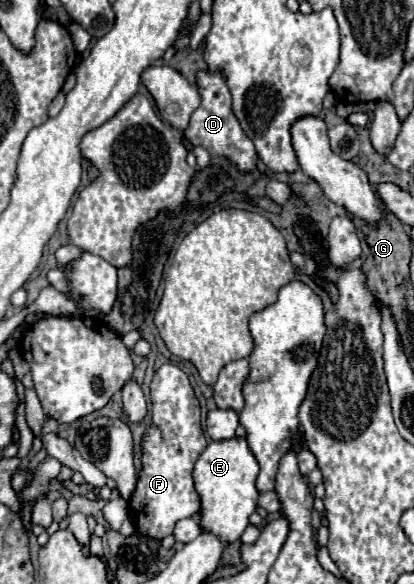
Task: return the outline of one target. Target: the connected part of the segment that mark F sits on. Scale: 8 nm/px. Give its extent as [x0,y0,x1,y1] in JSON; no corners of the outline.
[128,363,206,541]

